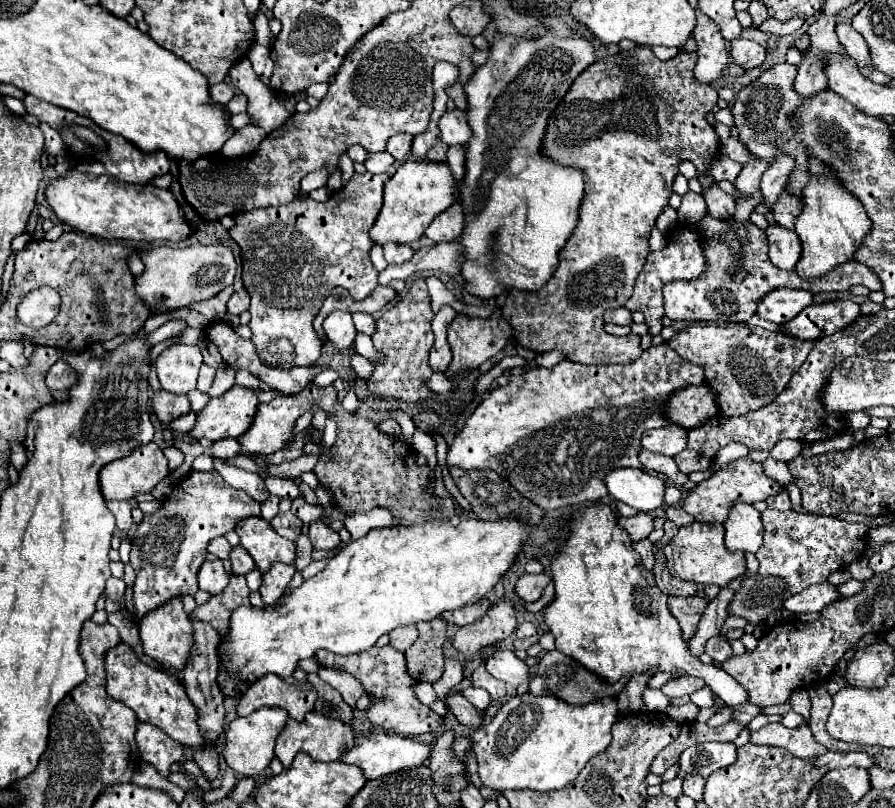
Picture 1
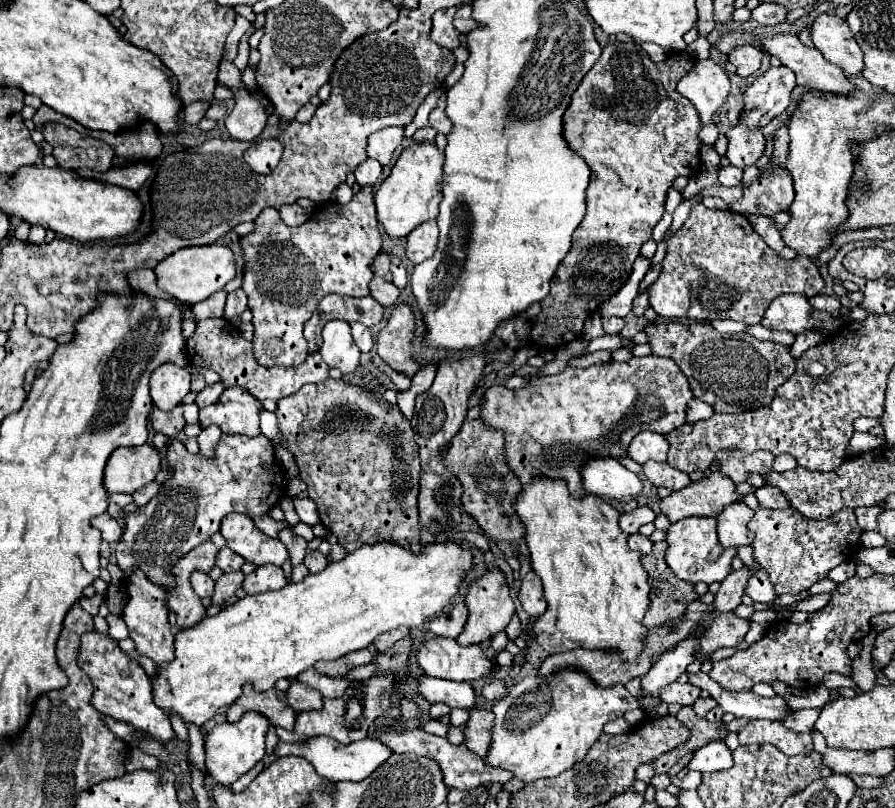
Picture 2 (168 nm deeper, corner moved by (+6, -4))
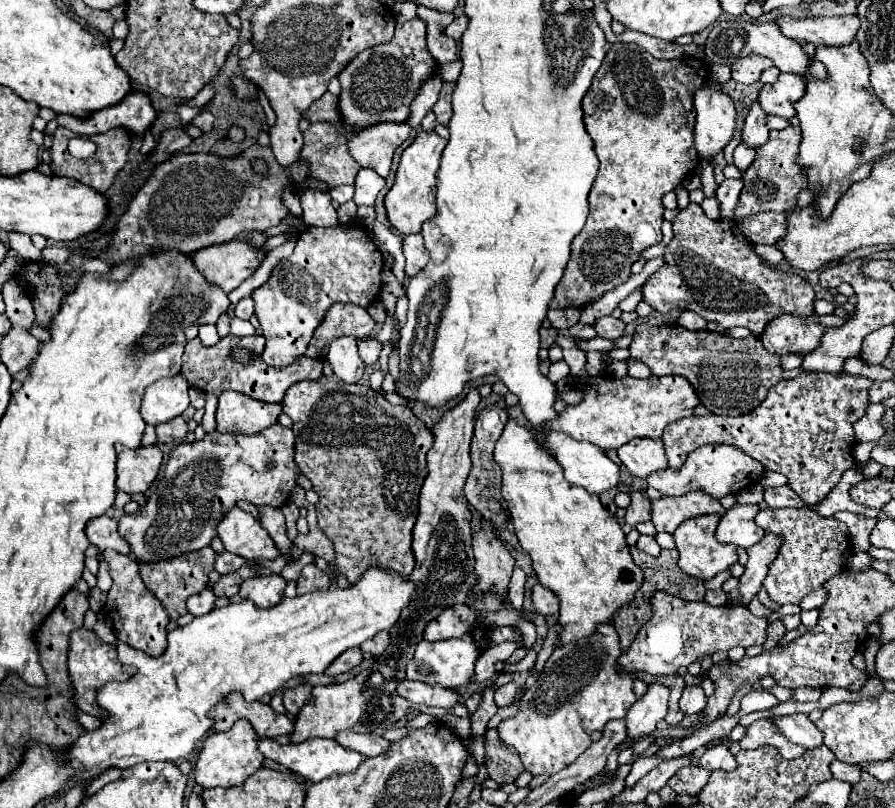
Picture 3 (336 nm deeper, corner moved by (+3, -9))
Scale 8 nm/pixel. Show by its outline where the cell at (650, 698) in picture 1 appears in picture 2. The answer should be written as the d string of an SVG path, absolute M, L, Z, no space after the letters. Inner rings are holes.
M577 670L557 672L547 678L525 676L509 688L505 698L493 704L495 726L485 762L491 768L513 772L525 784L557 776L585 758L609 720L621 718L631 708L639 708L639 702L623 684L599 688Z

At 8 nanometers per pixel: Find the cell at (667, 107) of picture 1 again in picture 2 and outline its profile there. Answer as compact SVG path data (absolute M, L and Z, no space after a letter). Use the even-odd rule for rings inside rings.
M617 42L617 44L609 44L603 48L603 54L601 58L595 62L595 66L589 70L589 76L585 76L585 80L581 80L579 88L573 92L571 96L571 106L565 110L565 116L563 116L563 122L565 122L565 130L563 130L563 136L569 144L569 148L573 152L579 152L579 156L589 164L591 168L591 182L589 182L589 188L587 188L587 212L585 212L585 218L583 222L579 224L579 228L573 232L573 246L571 246L571 252L561 260L553 280L551 280L551 292L541 300L541 312L531 320L531 332L529 332L529 342L533 346L541 346L541 348L547 348L547 350L555 350L555 348L561 348L577 338L583 336L583 324L585 320L597 312L613 294L617 294L621 290L621 286L625 284L625 280L629 278L631 274L631 266L633 266L633 260L637 258L641 246L651 238L651 232L655 228L655 224L661 220L663 212L665 212L665 198L667 198L667 188L671 188L673 180L677 176L687 176L687 178L695 178L701 174L701 140L699 140L699 130L701 130L701 118L697 116L697 110L693 108L693 104L689 104L689 100L685 100L679 92L677 92L677 82L693 68L695 64L695 58L687 56L685 52L683 54L669 54L667 60L655 64L651 62L651 58L647 56L647 52L635 44L635 42Z

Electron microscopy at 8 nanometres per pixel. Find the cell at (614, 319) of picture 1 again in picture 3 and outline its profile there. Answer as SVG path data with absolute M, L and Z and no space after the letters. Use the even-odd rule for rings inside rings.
M606 315L606 317L600 317L596 323L594 323L594 329L598 333L598 337L604 337L604 339L620 339L624 335L624 323L612 315Z

